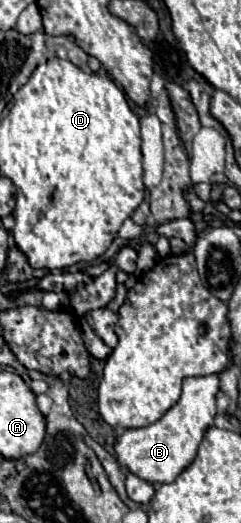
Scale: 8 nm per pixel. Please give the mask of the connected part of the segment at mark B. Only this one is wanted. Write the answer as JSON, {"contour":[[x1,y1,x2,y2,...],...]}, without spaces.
{"contour":[[187,377,183,381,181,399,155,423,137,429,125,429,115,441,117,461,125,471,141,475,149,483,173,483,197,455,197,447,217,415,215,395,219,391,219,377]]}

